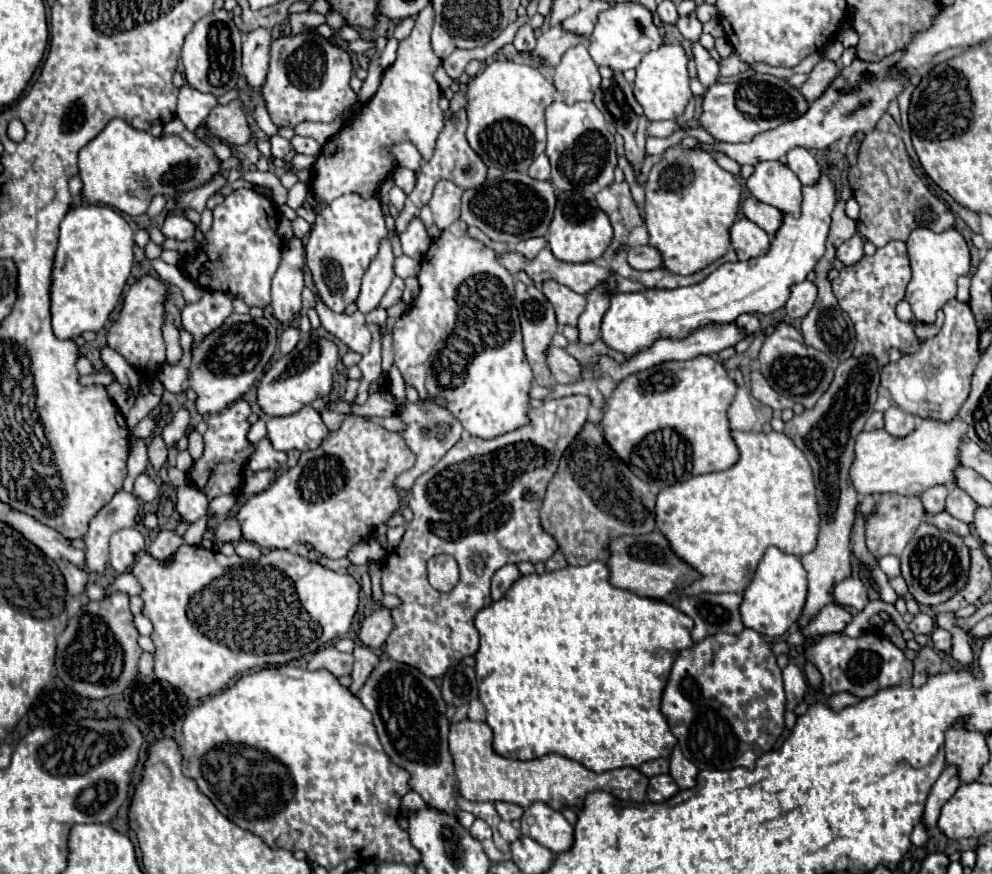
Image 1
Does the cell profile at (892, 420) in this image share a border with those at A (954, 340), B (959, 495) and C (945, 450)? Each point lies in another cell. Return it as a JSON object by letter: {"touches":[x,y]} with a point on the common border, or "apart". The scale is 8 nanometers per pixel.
{"A":{"touches":[905,410]},"B":"apart","C":{"touches":[904,435]}}

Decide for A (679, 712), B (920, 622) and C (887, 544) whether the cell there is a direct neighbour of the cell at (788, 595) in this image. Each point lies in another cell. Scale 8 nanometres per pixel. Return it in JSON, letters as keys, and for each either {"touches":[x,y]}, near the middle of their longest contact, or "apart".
{"A":{"touches":[756,631]},"B":"apart","C":"apart"}

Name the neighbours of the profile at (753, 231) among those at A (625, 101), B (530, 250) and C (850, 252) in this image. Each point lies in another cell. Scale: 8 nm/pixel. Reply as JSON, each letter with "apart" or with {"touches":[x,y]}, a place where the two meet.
{"A":"apart","B":"apart","C":"apart"}

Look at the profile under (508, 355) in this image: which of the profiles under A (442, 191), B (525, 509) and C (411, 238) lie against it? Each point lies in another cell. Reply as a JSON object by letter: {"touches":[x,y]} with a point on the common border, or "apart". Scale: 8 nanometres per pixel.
{"A":{"touches":[451,224]},"B":{"touches":[502,433]},"C":{"touches":[427,251]}}

